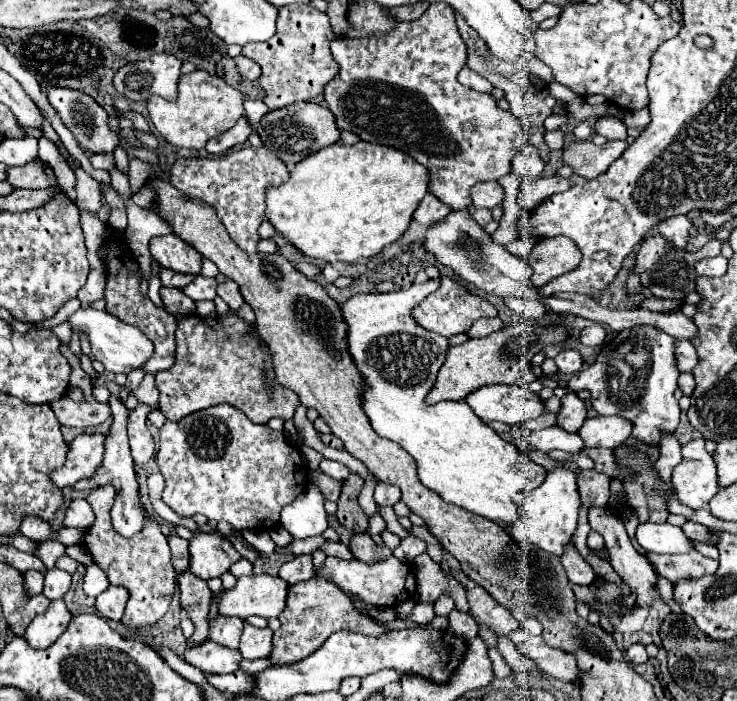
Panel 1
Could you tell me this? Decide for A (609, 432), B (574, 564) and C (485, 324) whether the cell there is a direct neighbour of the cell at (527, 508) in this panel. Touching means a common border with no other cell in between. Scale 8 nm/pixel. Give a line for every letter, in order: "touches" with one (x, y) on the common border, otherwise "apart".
A: apart
B: touches (564, 549)
C: apart

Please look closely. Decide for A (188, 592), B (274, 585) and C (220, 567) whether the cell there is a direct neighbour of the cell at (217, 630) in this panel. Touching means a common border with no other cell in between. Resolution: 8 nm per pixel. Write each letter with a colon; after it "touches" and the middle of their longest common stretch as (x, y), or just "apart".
A: touches (208, 629)
B: touches (232, 616)
C: apart

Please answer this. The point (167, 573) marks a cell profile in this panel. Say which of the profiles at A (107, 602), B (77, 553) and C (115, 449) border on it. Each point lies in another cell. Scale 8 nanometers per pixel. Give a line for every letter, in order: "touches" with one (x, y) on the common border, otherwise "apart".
A: touches (127, 598)
B: touches (87, 551)
C: touches (112, 510)

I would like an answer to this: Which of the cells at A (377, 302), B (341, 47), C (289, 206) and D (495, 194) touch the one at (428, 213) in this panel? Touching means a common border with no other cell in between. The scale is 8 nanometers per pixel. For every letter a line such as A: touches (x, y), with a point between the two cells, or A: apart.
A: apart
B: touches (440, 200)
C: touches (419, 204)
D: apart

